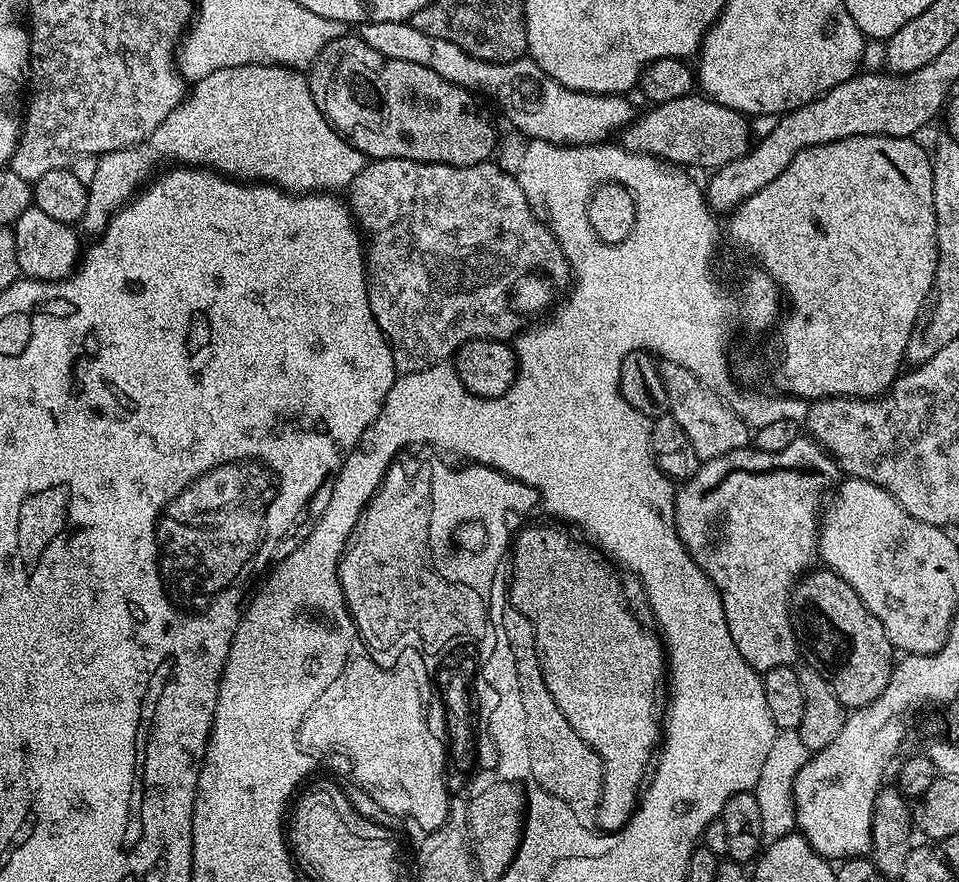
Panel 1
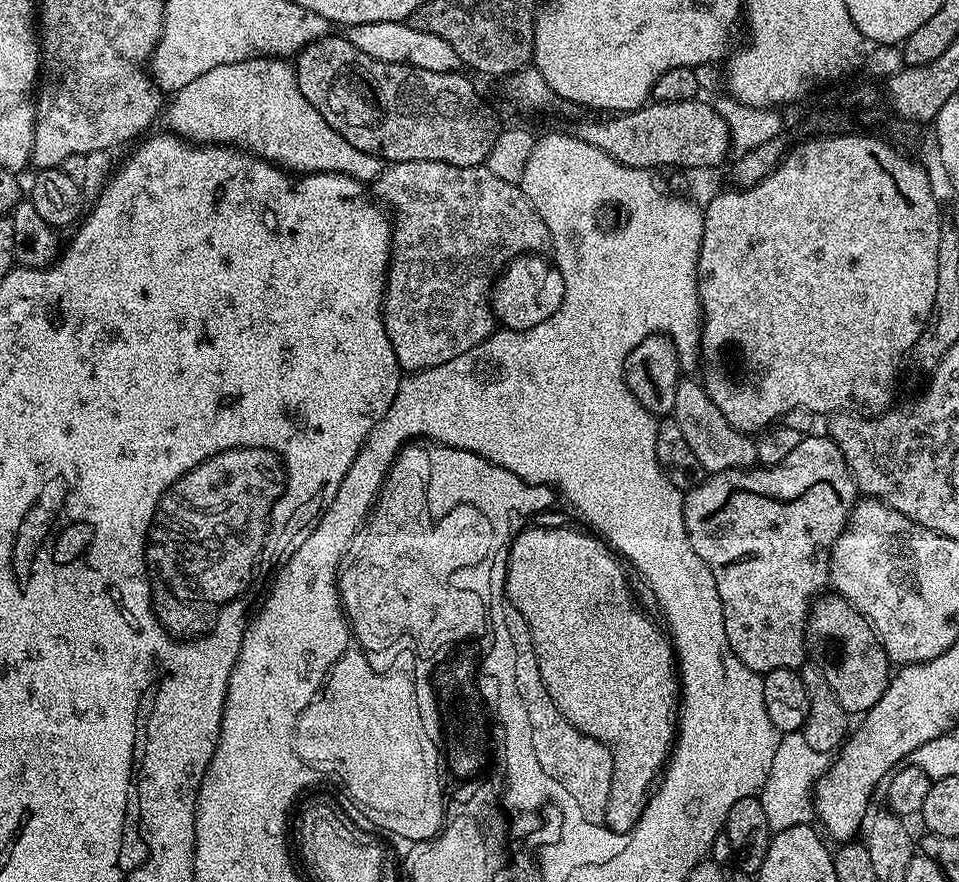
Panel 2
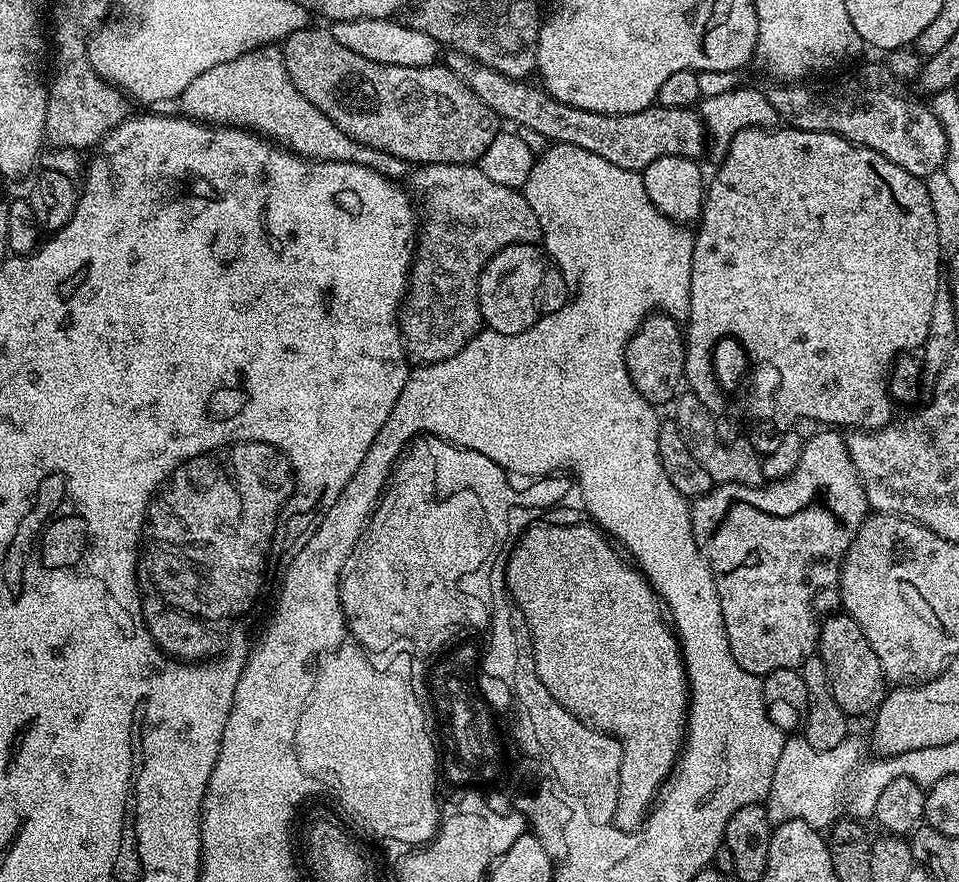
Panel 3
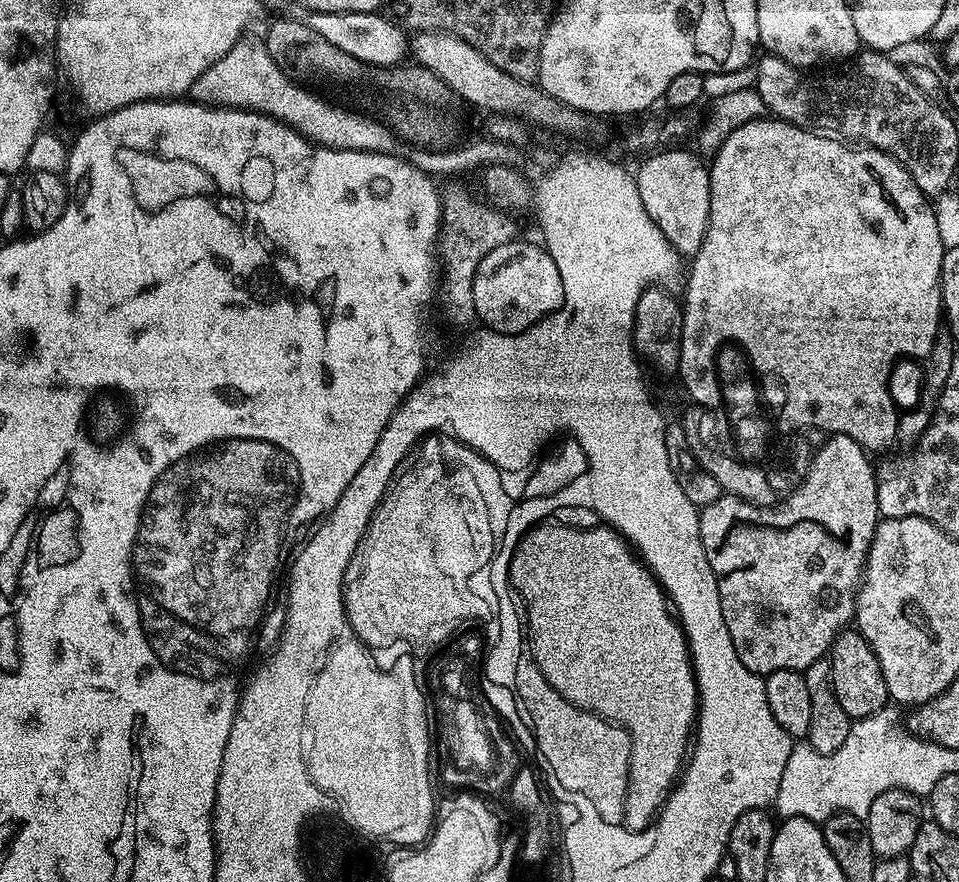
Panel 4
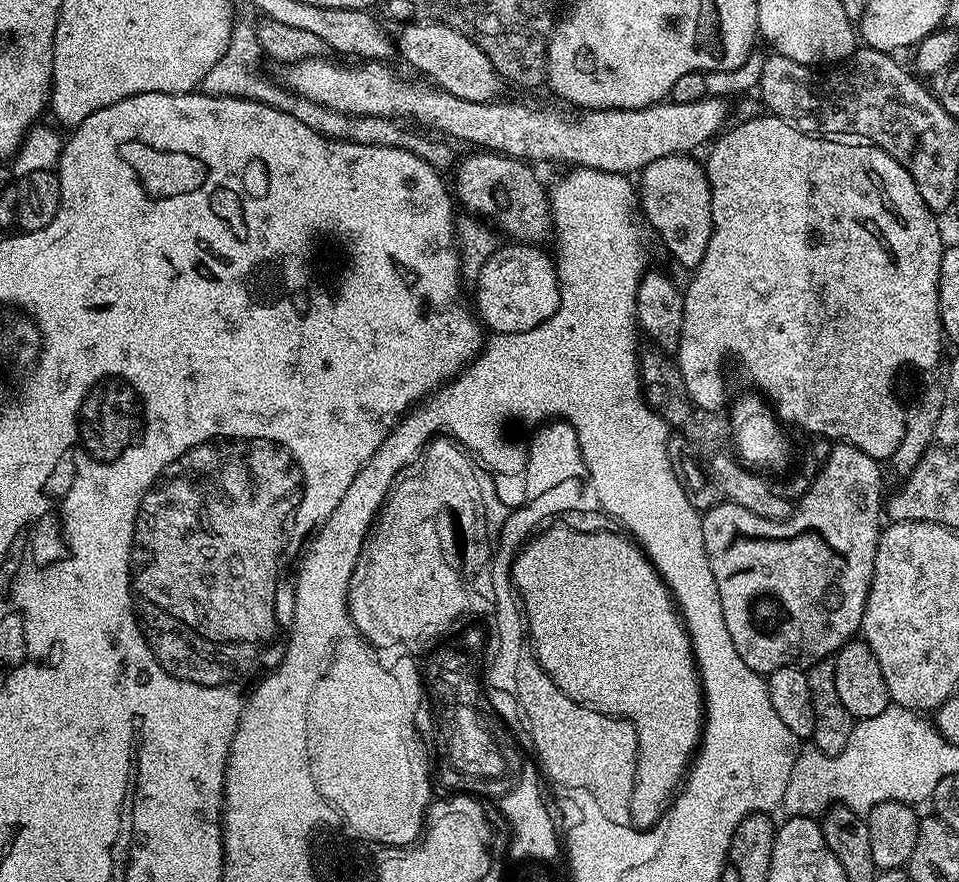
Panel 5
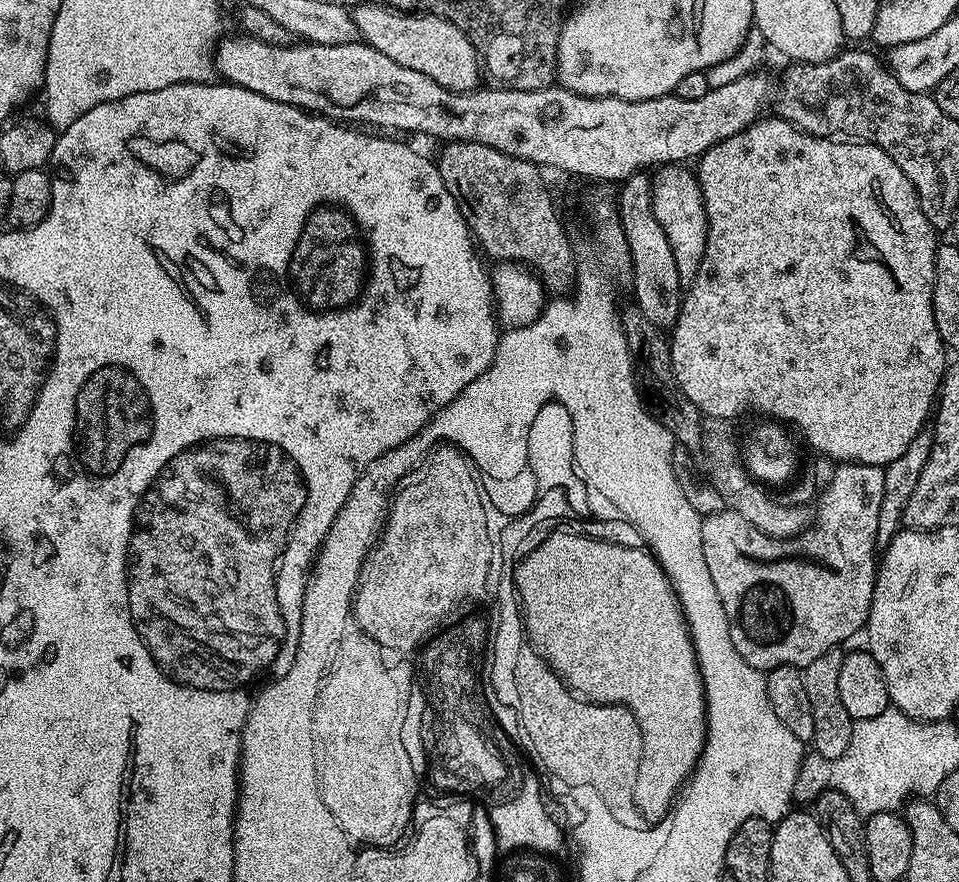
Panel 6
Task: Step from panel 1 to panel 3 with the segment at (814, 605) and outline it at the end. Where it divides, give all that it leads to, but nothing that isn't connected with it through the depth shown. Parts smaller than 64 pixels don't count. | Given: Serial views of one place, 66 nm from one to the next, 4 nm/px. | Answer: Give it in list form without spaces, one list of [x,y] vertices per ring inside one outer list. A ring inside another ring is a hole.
[[[833,614],[824,619],[820,628],[818,655],[826,666],[828,681],[834,694],[834,702],[842,706],[849,718],[875,713],[886,695],[886,681],[882,662],[878,662],[878,654],[874,654],[874,646],[866,642],[866,634],[862,634],[862,626],[854,622],[847,614]]]

